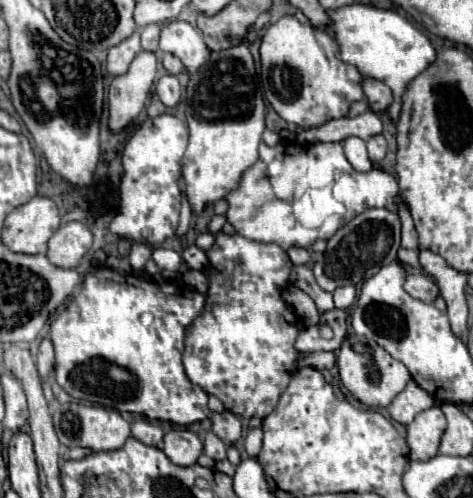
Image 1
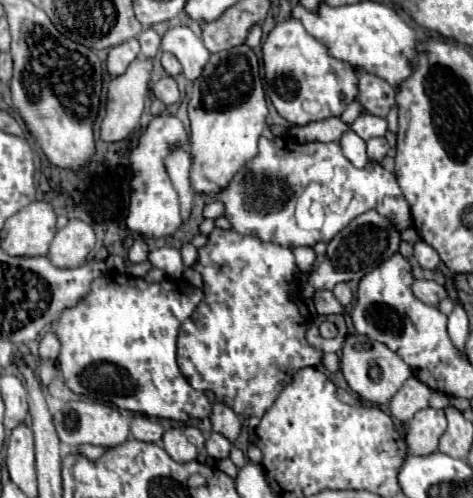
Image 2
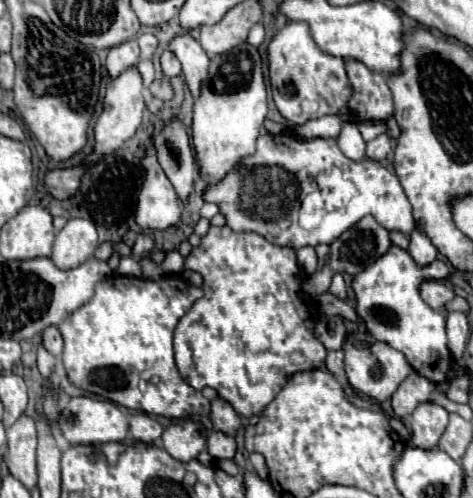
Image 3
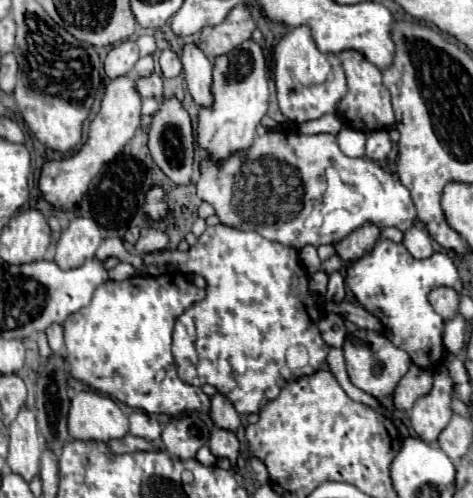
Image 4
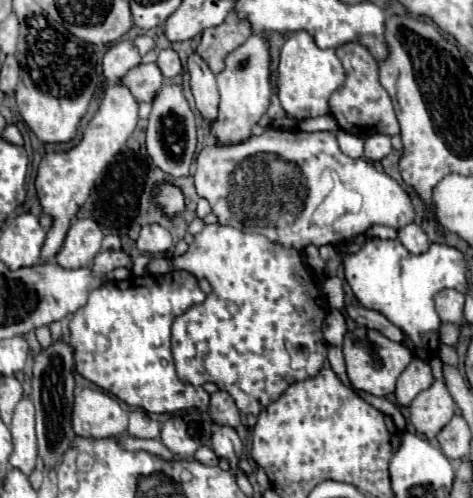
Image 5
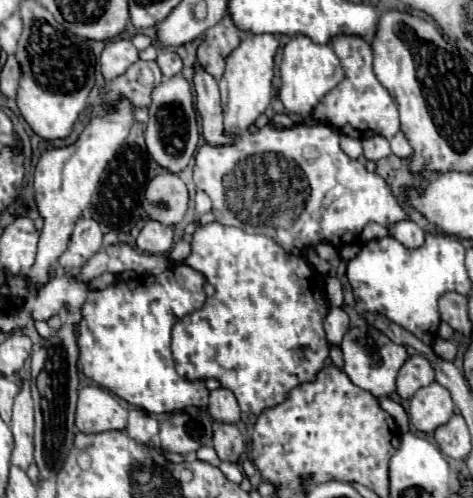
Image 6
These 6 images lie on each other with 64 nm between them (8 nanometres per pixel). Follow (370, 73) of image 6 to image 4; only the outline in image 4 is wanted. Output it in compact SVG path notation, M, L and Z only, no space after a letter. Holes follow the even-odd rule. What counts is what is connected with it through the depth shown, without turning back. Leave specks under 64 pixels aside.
M340 52L338 58L344 64L344 72L346 72L346 80L348 80L348 94L342 98L340 106L338 106L338 116L340 120L350 126L356 128L360 132L370 132L370 130L388 130L394 126L394 110L392 110L392 102L390 102L390 92L384 88L382 84L382 72L364 60L362 54L358 52Z

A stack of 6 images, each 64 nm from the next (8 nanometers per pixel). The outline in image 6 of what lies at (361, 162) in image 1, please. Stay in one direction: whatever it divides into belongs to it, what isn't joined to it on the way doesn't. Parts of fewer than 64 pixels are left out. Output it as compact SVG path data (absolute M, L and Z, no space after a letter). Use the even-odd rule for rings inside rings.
M340 134L340 148L350 156L350 158L360 158L362 156L362 142L358 138L350 138Z

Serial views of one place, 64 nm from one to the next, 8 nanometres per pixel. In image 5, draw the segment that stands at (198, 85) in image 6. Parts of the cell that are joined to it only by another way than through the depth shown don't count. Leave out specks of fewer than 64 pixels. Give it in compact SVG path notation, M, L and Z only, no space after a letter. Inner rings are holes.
M192 52L188 56L188 66L190 74L190 90L196 100L196 108L204 116L204 120L214 120L218 114L218 88L216 88L216 78L214 72L204 64L204 58Z

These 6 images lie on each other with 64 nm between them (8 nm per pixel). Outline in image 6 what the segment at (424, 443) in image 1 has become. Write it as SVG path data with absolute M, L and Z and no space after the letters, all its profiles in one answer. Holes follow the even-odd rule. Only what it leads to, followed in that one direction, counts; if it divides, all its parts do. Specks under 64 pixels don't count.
M432 382L410 398L408 414L416 430L432 436L436 428L440 428L454 416L454 402L444 386Z

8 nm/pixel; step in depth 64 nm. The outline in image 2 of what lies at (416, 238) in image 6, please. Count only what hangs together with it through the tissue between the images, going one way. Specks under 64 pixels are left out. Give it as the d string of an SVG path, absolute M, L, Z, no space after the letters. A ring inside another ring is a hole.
M422 240L414 244L414 258L418 260L418 264L426 270L436 270L440 266L440 258L436 254L436 250L428 244L424 244Z

